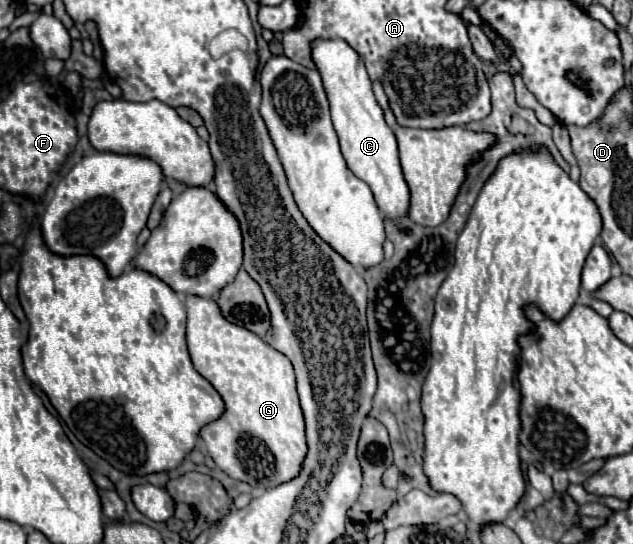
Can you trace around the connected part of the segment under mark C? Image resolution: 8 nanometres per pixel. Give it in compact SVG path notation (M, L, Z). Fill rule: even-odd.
M344 39L316 41L312 49L312 57L322 75L324 89L330 101L334 129L340 137L340 149L350 171L358 179L368 183L368 187L374 193L378 209L386 217L394 221L402 221L402 217L406 217L410 209L410 189L406 185L406 179L402 177L396 137L392 129L386 125L382 109L374 99L372 81L368 79L362 59Z

